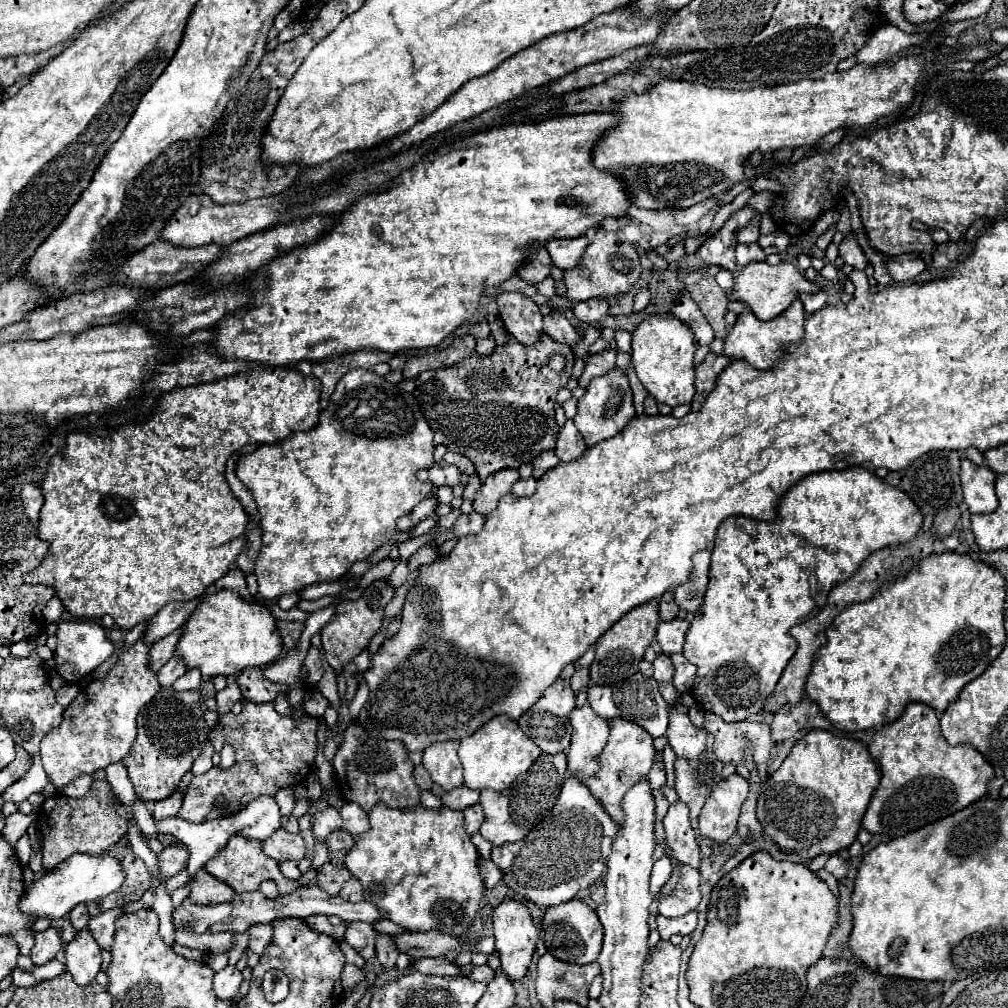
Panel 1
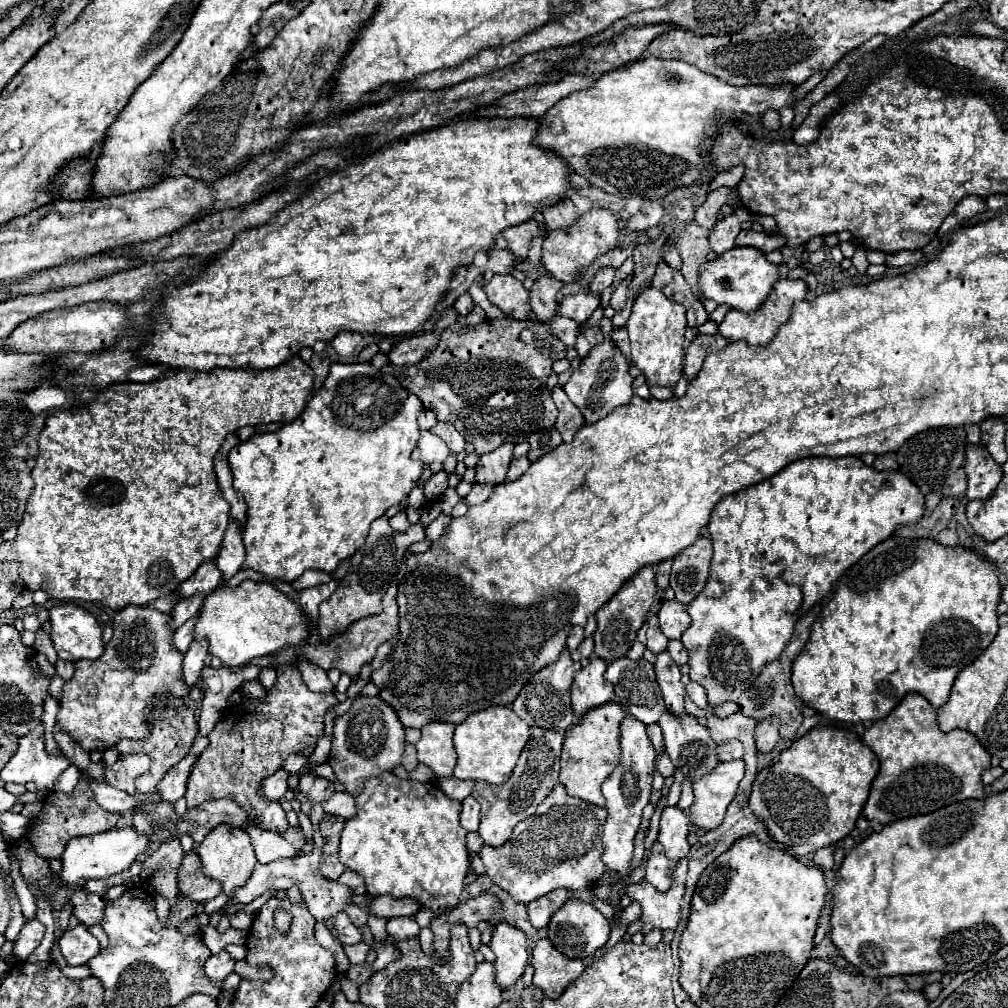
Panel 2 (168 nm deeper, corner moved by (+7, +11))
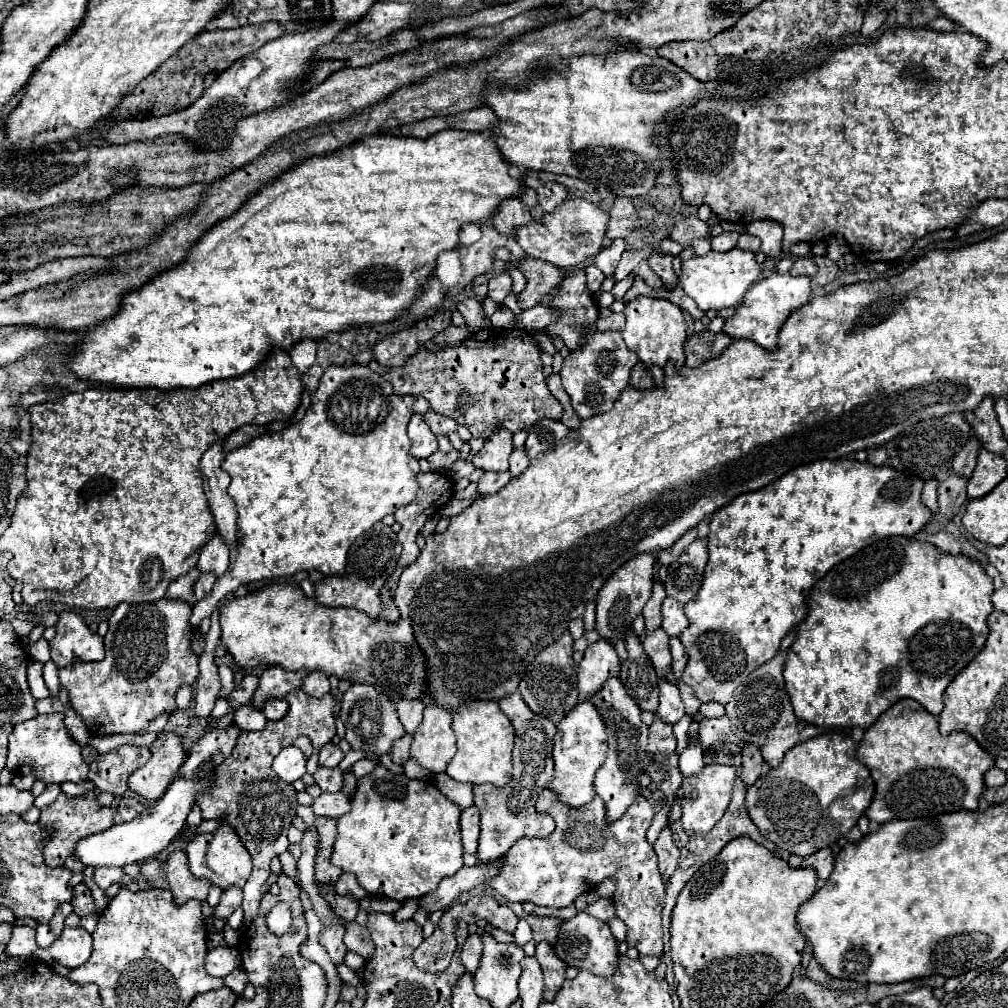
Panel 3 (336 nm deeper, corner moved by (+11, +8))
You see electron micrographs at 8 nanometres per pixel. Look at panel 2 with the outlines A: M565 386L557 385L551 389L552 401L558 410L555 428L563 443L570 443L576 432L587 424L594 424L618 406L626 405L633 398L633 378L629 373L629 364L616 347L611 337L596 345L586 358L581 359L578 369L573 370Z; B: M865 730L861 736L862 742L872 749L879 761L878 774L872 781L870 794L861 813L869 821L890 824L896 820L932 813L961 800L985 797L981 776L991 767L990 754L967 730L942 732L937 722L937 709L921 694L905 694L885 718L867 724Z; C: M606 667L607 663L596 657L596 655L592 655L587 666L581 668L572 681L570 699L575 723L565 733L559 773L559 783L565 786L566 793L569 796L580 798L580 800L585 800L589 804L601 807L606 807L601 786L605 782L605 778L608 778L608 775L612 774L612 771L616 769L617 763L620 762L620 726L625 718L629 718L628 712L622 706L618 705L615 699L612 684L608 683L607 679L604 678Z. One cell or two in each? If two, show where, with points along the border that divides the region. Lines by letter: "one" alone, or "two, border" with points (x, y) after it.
A: two, border (563, 386), (562, 389), (567, 398), (580, 412), (585, 422)
B: one
C: two, border (615, 700), (590, 709), (575, 723)

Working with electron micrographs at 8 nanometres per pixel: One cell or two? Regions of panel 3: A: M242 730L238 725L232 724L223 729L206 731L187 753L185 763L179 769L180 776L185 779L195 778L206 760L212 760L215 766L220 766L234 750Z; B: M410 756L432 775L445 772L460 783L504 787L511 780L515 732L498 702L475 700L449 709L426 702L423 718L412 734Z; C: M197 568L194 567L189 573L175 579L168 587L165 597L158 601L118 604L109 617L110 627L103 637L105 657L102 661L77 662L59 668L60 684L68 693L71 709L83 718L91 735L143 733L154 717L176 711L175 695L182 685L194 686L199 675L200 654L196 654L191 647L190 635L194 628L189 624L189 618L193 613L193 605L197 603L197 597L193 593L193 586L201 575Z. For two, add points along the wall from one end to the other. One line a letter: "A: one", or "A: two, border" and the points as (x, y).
A: one
B: two, border (451, 710), (452, 719), (450, 725), (456, 740), (456, 749), (447, 763), (445, 771)
C: two, border (165, 597), (181, 598), (192, 606)

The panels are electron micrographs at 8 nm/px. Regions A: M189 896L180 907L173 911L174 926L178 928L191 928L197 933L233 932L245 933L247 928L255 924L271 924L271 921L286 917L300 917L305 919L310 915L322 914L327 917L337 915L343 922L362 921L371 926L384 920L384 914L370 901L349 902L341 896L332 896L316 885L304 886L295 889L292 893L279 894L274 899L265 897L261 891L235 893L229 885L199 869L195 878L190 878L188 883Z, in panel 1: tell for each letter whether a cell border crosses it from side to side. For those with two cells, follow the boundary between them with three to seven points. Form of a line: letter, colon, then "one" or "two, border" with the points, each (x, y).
A: two, border (236, 893), (225, 902), (212, 904), (199, 905), (187, 900)

